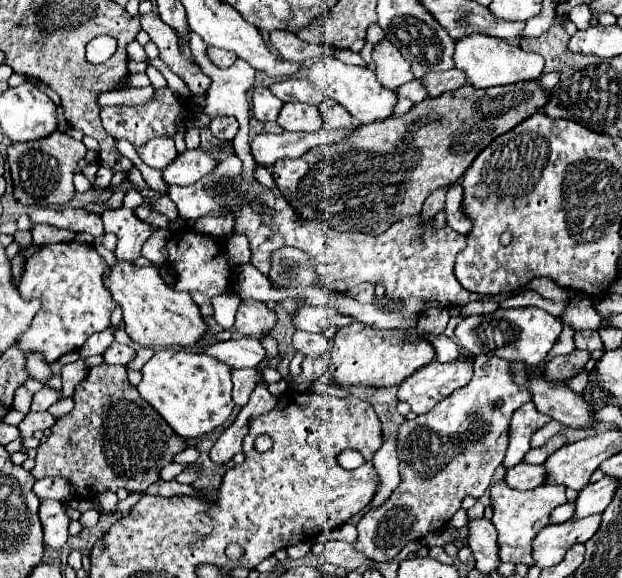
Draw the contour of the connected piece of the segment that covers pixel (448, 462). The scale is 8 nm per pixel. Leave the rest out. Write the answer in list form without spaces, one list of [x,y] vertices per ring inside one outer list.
[[[476,357],[474,359],[474,377],[472,381],[450,393],[448,399],[440,401],[432,411],[418,415],[414,421],[404,421],[398,429],[398,459],[400,459],[400,485],[392,491],[388,501],[380,507],[370,507],[368,513],[358,523],[358,539],[354,549],[376,561],[392,561],[406,543],[418,541],[428,533],[436,533],[450,517],[460,509],[460,503],[466,495],[480,499],[490,485],[490,479],[496,467],[504,461],[508,447],[508,427],[510,415],[524,403],[530,401],[530,393],[520,389],[510,373],[510,363],[500,357]]]

